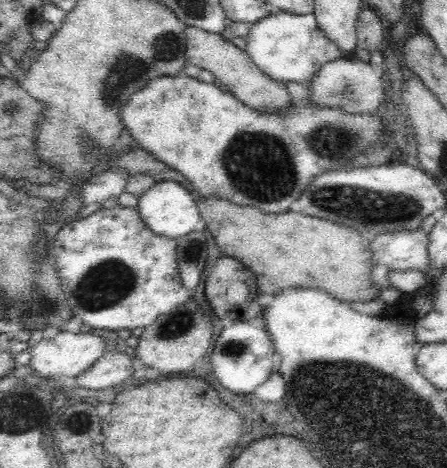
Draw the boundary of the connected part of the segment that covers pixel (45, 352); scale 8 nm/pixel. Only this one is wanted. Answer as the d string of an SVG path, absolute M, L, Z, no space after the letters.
M60 331L50 339L42 338L36 346L29 350L31 358L28 367L38 374L38 379L59 379L62 376L76 377L88 370L100 356L109 350L100 336L91 333L71 334Z

